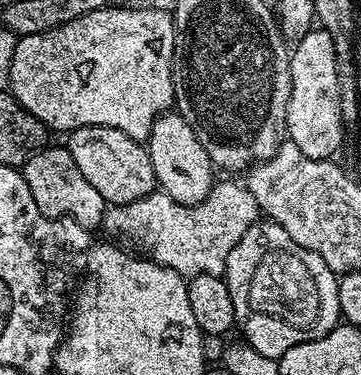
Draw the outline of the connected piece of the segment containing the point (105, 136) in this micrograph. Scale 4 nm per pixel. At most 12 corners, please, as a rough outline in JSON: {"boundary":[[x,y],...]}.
{"boundary":[[114,127],[67,134],[108,205],[157,192],[147,148]]}

